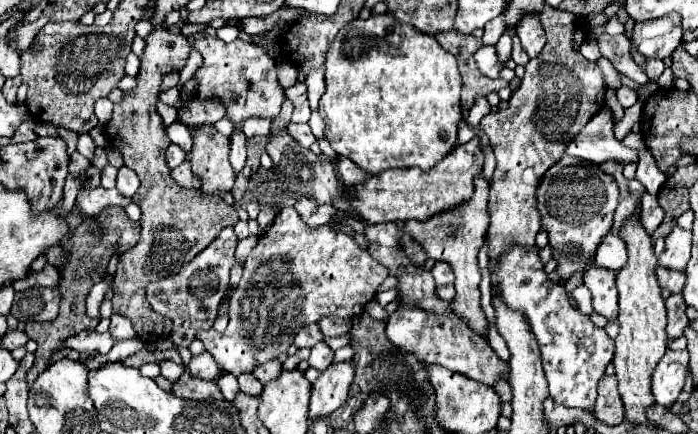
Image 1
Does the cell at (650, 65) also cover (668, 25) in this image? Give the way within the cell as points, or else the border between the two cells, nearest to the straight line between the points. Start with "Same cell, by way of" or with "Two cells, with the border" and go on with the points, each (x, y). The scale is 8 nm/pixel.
Two cells, with the border (632, 45), (635, 45), (638, 48), (638, 53), (644, 54), (647, 58), (663, 60)

